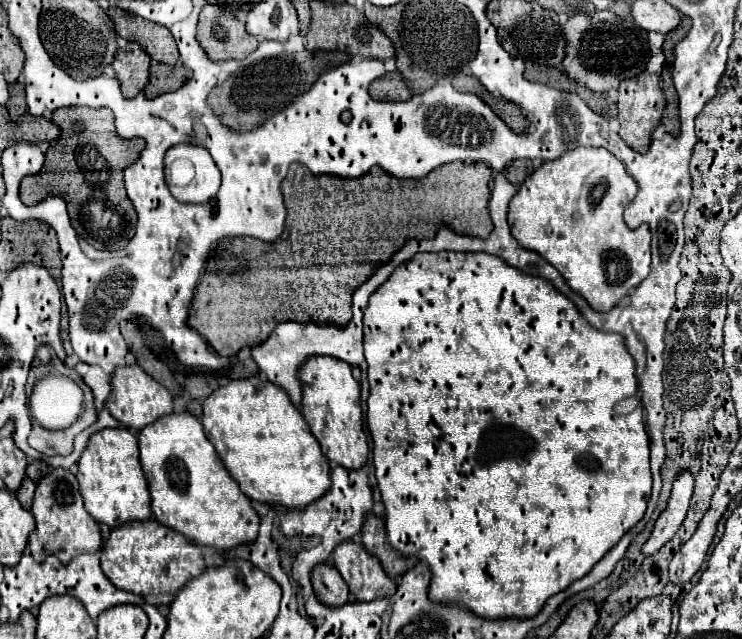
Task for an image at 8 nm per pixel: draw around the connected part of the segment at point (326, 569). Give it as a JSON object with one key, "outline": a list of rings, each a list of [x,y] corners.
{"outline":[[[331,564],[315,566],[311,582],[317,598],[325,606],[343,606],[349,602],[349,586],[343,582],[341,574]]]}

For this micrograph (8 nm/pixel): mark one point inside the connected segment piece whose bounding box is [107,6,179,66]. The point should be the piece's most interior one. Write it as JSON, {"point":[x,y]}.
{"point":[156,40]}

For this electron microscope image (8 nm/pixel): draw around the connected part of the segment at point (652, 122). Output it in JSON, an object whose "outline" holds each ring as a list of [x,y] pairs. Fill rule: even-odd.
{"outline":[[[643,72],[631,80],[621,82],[617,108],[619,108],[619,122],[621,122],[619,136],[623,138],[623,142],[629,148],[645,154],[651,144],[651,132],[655,130],[655,126],[659,126],[663,110],[665,110],[665,96],[661,90],[661,78],[657,78],[657,74]]]}

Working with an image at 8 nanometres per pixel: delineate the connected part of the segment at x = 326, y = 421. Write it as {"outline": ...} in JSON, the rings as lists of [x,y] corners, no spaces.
{"outline":[[[315,356],[303,364],[299,378],[303,384],[301,412],[327,460],[349,470],[363,468],[369,458],[369,442],[363,434],[363,410],[359,402],[361,392],[351,374],[351,366],[331,356]]]}

